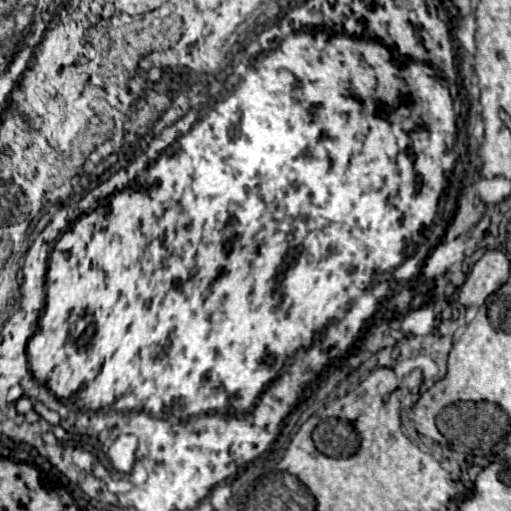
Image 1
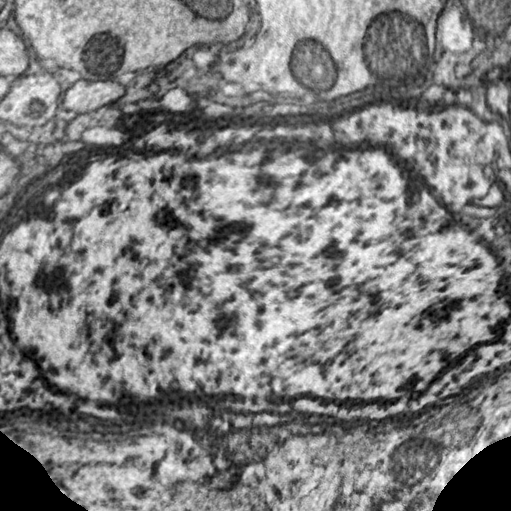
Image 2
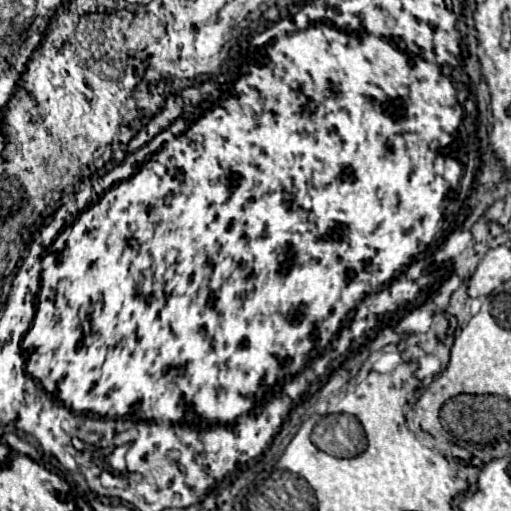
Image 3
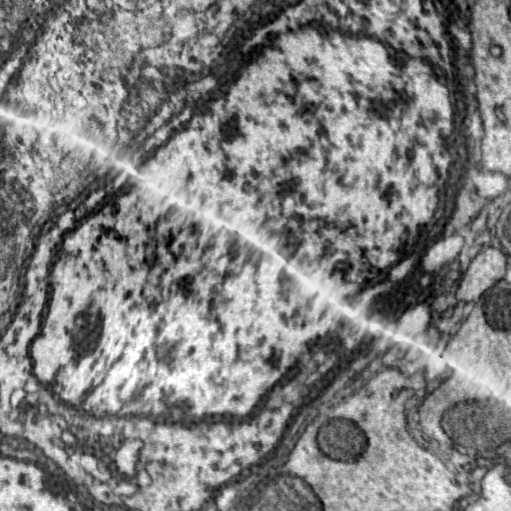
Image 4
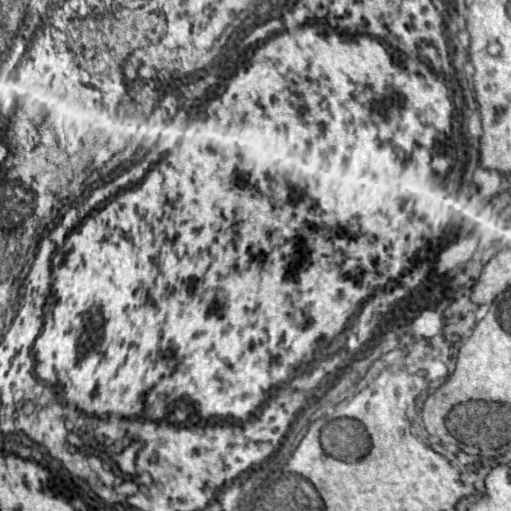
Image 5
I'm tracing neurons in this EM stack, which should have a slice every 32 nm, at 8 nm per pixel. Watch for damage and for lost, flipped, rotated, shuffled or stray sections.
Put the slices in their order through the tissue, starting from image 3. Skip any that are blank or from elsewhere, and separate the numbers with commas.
3, 2, 5, 4, 1

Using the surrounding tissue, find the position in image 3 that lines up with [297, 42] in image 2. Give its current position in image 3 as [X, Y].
[366, 443]

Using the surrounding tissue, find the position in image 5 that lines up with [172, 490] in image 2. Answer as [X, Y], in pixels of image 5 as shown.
[162, 20]

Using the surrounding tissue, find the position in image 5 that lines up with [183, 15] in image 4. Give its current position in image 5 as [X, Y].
[180, 15]

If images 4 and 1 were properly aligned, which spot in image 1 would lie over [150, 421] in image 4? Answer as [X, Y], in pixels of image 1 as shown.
[145, 418]

